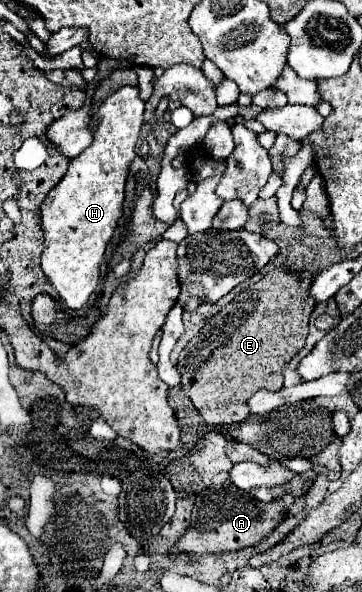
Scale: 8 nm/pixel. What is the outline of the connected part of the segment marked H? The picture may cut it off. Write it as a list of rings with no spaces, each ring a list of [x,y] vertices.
[[[122,86],[112,96],[108,96],[100,108],[94,112],[90,128],[94,142],[82,154],[70,160],[70,166],[62,180],[48,192],[46,200],[40,208],[40,228],[44,232],[44,252],[42,252],[42,272],[56,288],[62,302],[78,310],[86,304],[90,294],[96,290],[100,280],[100,262],[104,250],[116,230],[118,218],[122,216],[122,202],[124,202],[124,184],[128,178],[128,166],[134,160],[137,140],[141,133],[144,115],[144,100],[140,98],[138,86]]]

